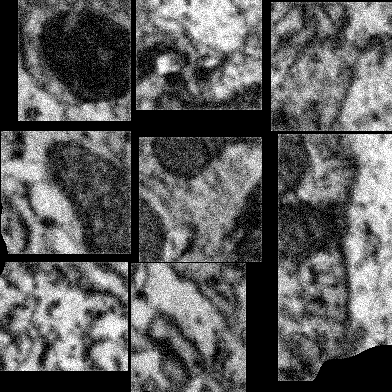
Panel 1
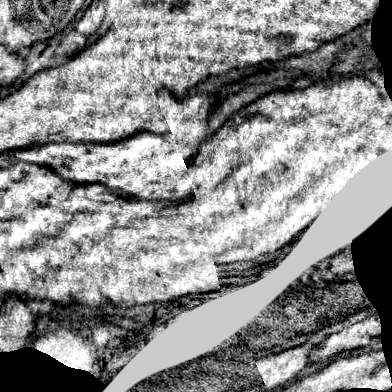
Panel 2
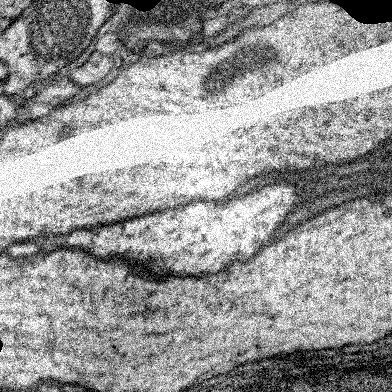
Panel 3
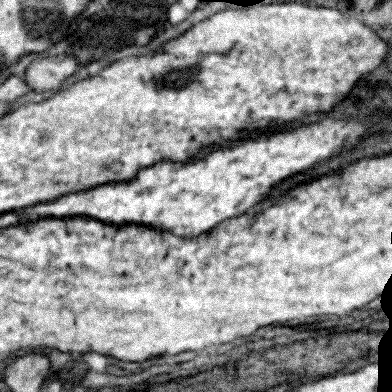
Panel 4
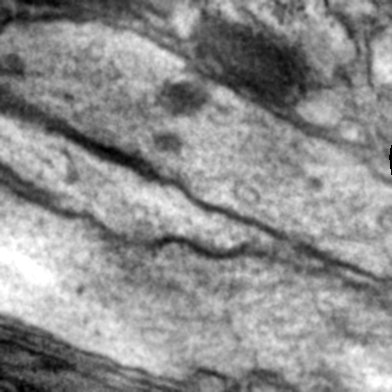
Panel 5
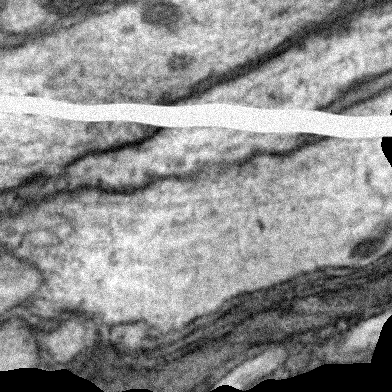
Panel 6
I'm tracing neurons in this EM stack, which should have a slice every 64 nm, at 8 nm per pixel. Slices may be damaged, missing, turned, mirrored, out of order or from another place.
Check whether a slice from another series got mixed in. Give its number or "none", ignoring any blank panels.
1

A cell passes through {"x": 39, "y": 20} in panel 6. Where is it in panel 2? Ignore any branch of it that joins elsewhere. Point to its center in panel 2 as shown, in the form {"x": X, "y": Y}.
{"x": 91, "y": 21}

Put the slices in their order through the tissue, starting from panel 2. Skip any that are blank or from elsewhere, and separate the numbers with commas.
2, 3, 4, 5, 6

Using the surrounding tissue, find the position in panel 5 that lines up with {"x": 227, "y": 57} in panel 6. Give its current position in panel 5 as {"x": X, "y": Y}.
{"x": 122, "y": 140}

